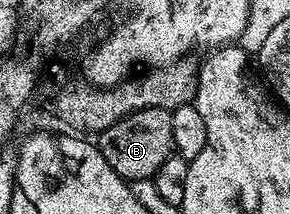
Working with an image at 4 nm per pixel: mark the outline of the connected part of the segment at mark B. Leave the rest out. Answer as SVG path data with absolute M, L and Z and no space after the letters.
M144 108L124 116L116 124L112 124L97 135L98 151L108 160L108 164L127 182L153 179L155 172L174 154L172 140L172 116L169 110L160 108Z

